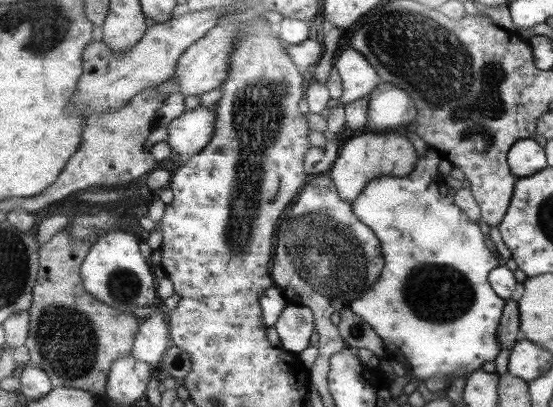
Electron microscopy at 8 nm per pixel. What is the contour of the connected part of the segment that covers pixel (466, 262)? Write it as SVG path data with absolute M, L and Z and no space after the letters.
M429 147L410 175L376 178L353 203L362 223L372 228L378 239L382 239L386 267L378 284L360 300L354 301L351 308L382 337L388 356L422 381L438 374L445 378L456 377L460 371L466 376L472 375L481 369L483 363L494 362L503 348L498 330L507 302L497 295L489 283L490 273L501 265L501 261L486 245L485 226L474 223L461 207L451 201L451 197L440 195L443 177L438 167L444 157Z

